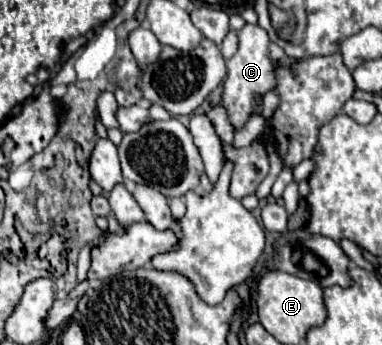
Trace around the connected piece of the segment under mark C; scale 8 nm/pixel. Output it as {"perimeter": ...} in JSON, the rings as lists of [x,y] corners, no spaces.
{"perimeter":[[[244,25],[238,31],[238,51],[234,57],[226,63],[228,65],[228,77],[224,83],[224,93],[222,93],[222,105],[230,113],[230,121],[236,129],[240,129],[252,115],[254,109],[254,95],[256,93],[266,93],[268,89],[274,89],[276,79],[274,79],[274,65],[268,57],[268,33],[260,25]]]}

